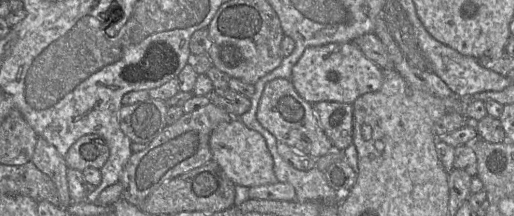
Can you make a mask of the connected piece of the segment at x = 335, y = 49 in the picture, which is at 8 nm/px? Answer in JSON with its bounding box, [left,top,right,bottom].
[290,42,384,104]

